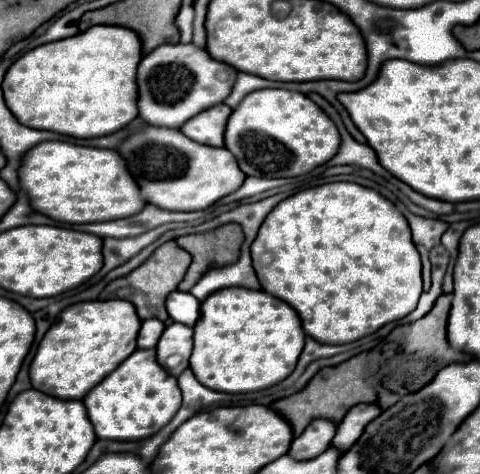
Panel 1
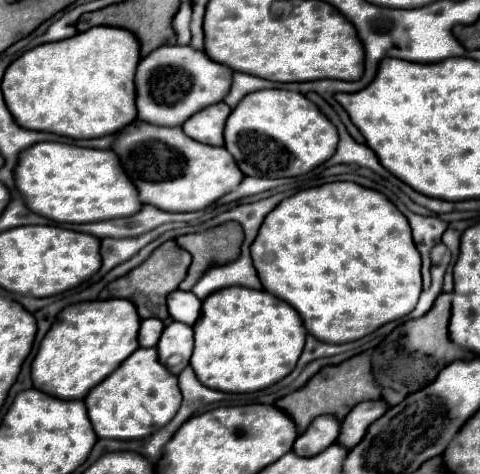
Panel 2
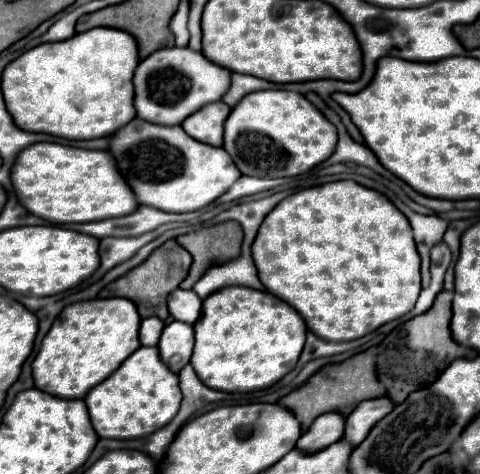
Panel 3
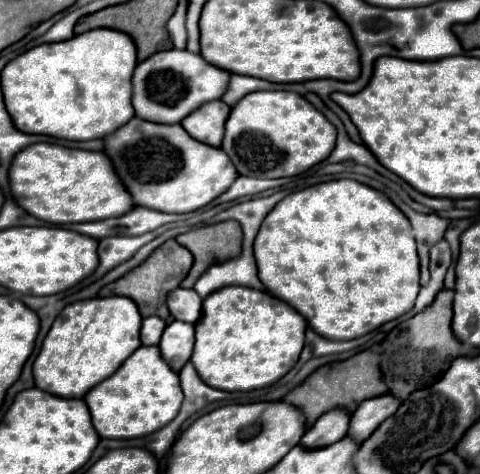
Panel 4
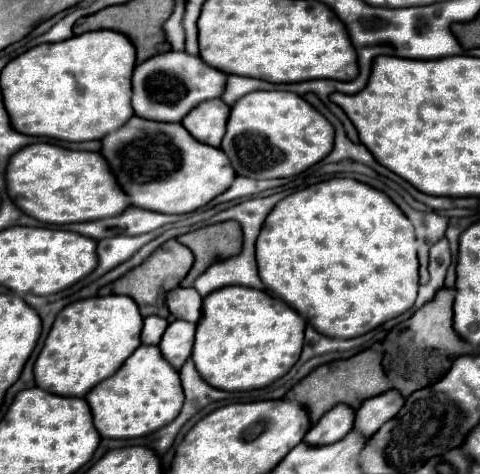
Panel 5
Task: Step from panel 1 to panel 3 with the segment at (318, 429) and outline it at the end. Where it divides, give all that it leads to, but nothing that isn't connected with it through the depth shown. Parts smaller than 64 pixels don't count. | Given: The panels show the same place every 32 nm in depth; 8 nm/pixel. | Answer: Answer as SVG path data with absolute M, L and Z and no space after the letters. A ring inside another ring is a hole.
M336 412L318 416L312 426L298 438L296 450L300 452L320 452L322 448L328 448L330 444L340 440L340 432L344 432L344 418Z

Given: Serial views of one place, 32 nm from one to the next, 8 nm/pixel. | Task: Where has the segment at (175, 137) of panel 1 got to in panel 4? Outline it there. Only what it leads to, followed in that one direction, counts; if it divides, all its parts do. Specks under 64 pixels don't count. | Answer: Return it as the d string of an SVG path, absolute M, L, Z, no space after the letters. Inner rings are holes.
M132 118L128 124L106 136L110 156L120 180L130 190L136 206L156 210L198 210L224 194L238 178L234 164L222 148L192 140L180 124L152 124Z

